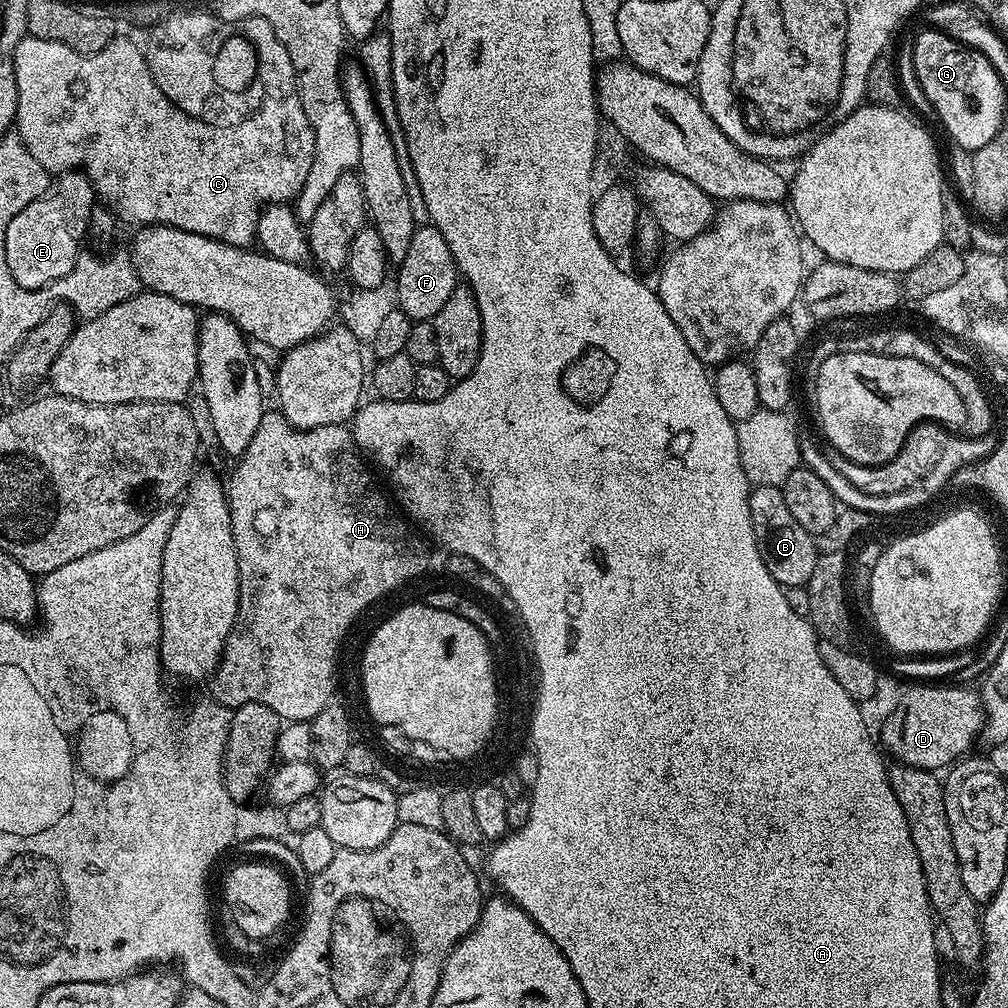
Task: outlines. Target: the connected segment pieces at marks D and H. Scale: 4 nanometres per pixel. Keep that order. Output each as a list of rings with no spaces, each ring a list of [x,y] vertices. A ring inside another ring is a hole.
[[[920,682],[915,685],[917,688],[908,688],[901,694],[880,732],[878,728],[879,743],[889,757],[893,756],[893,761],[915,768],[944,770],[969,755],[968,747],[984,730],[984,704],[979,691],[947,688],[946,685],[944,682]]]
[[[268,410],[265,411],[262,422],[258,422],[258,431],[255,432],[250,446],[235,461],[236,469],[233,470],[232,477],[227,477],[226,491],[240,571],[240,605],[232,633],[228,635],[224,652],[220,656],[220,664],[210,677],[210,685],[212,684],[210,696],[219,704],[225,704],[227,708],[233,710],[241,708],[243,704],[261,704],[270,706],[270,710],[274,710],[274,714],[278,714],[281,721],[310,722],[322,709],[328,707],[333,699],[332,687],[336,684],[336,655],[339,654],[340,643],[343,642],[344,635],[351,630],[352,623],[375,600],[382,599],[387,592],[392,592],[395,588],[402,587],[407,580],[423,574],[424,567],[428,564],[428,556],[424,553],[423,546],[416,541],[415,534],[407,528],[409,525],[392,513],[393,505],[390,500],[388,505],[387,498],[372,481],[363,458],[365,459],[361,449],[356,446],[356,439],[352,437],[351,427],[331,424],[317,428],[296,428],[284,417],[283,412]]]

